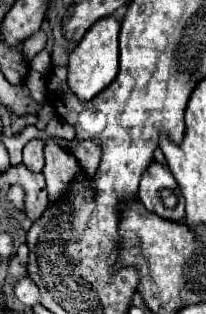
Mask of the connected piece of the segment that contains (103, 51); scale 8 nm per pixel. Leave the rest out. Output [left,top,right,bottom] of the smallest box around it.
[67,16,121,100]

